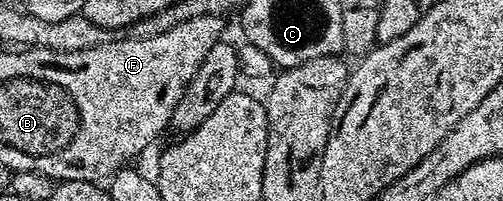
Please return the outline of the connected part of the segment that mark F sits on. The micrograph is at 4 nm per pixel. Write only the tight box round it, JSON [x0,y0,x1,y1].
[51,16,225,182]

